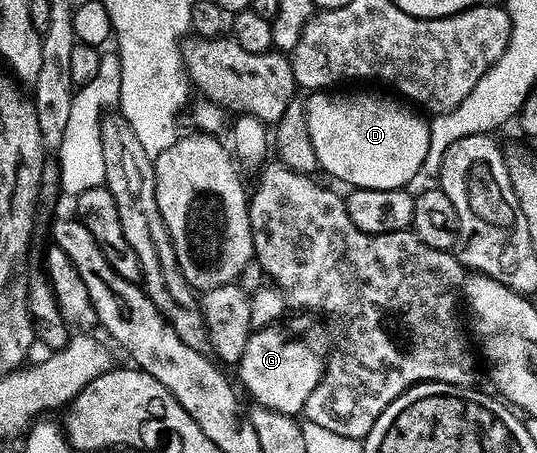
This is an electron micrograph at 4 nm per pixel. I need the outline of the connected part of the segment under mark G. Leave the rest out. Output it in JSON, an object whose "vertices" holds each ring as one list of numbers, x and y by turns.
{"vertices":[[301,315,291,322,290,328,278,326,253,333,245,350,245,356,238,365,241,382,239,385,241,387,244,385,248,389,249,396,258,405,265,406,276,414,305,413,310,396,314,396,314,388,318,388,318,384,324,379,324,372,328,368,330,355,334,350,331,329,319,317]]}

